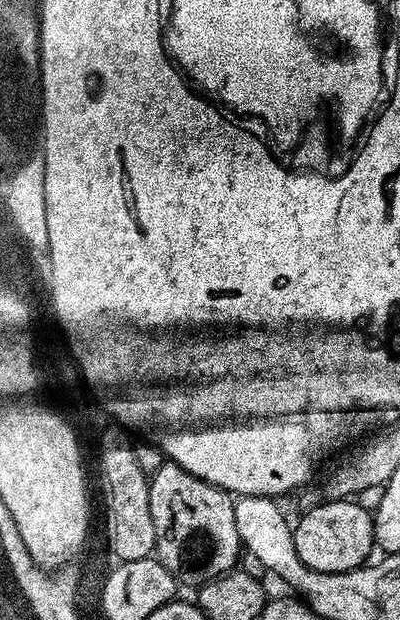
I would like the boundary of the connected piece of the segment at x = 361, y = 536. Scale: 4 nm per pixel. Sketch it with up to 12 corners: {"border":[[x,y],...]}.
{"border":[[327,499],[294,522],[307,569],[350,573],[375,523],[355,499]]}

